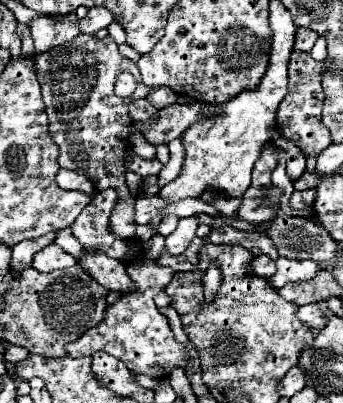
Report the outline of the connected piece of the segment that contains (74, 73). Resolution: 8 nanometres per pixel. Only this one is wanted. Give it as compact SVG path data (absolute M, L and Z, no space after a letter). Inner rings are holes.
M79 34L71 42L43 52L35 60L37 78L43 92L45 112L49 116L49 132L59 146L59 166L69 168L75 172L85 174L97 190L115 188L119 194L117 206L113 208L111 216L111 230L123 240L135 236L135 198L125 184L125 164L123 156L127 152L127 136L131 130L131 118L127 106L137 100L145 98L149 88L141 82L139 68L133 60L119 54L119 48L111 36L103 40ZM97 72L97 76L95 76ZM121 72L129 72L135 76L137 88L131 98L119 98L113 92L115 78Z

